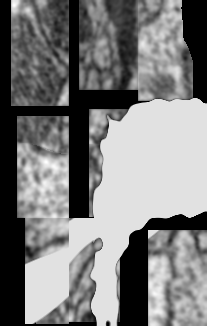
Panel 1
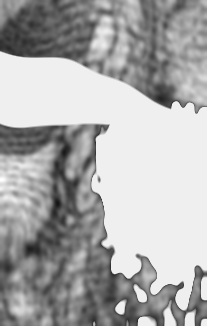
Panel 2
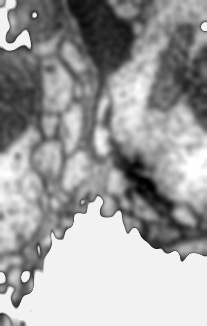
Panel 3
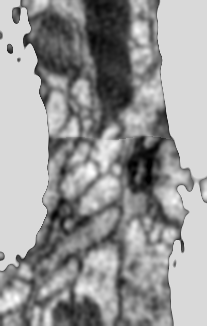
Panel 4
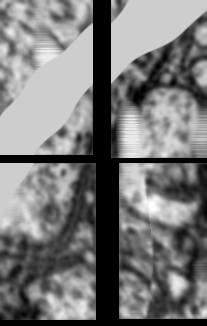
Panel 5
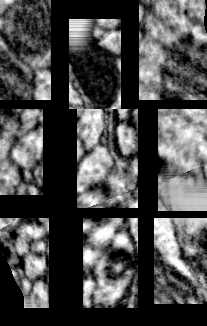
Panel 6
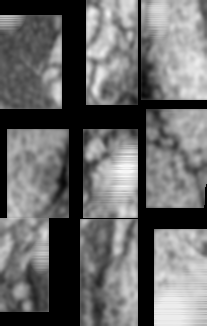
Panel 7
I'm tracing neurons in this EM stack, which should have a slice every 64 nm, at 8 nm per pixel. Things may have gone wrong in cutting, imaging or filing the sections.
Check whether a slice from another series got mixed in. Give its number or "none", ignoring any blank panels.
5

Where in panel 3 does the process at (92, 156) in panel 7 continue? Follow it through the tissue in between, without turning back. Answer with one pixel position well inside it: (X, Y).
(48, 162)

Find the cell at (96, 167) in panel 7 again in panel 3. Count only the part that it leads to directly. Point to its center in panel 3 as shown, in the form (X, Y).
(76, 170)

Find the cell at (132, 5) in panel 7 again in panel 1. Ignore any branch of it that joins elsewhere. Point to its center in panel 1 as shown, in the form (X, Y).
(102, 55)

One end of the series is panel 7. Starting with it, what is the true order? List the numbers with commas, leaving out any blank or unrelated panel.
7, 2, 1, 4, 6, 3

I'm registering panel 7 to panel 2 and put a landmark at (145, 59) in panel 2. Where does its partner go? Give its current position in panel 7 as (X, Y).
(133, 48)

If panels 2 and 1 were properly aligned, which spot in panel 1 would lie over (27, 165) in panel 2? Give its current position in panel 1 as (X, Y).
(61, 167)

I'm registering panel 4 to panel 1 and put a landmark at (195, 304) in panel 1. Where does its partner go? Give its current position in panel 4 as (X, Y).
(139, 290)

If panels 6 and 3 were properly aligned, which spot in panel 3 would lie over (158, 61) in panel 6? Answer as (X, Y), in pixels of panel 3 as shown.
(154, 58)

